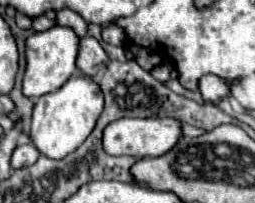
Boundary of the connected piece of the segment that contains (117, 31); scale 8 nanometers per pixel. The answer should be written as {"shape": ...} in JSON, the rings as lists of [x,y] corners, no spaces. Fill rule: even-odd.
{"shape":[[[111,23],[107,27],[103,27],[103,41],[111,43],[111,45],[125,45],[125,31],[121,31],[121,27],[117,27],[117,23]]]}

